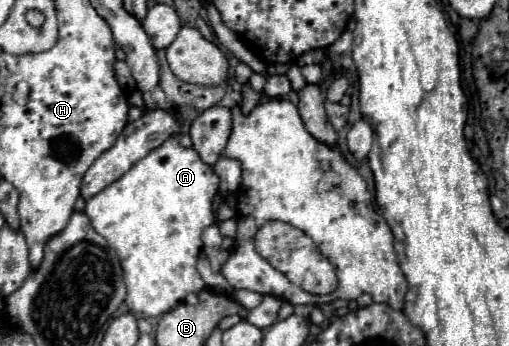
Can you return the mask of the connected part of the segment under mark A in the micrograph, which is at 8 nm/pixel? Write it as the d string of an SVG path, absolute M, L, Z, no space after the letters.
M170 137L134 163L118 181L86 201L84 211L92 227L118 253L130 311L160 317L182 303L188 293L200 293L206 287L196 263L202 231L214 223L212 197L218 183L218 175L202 163L194 149L186 149L176 137Z

